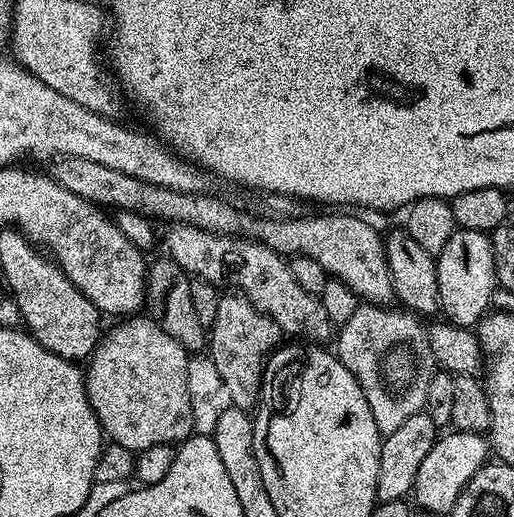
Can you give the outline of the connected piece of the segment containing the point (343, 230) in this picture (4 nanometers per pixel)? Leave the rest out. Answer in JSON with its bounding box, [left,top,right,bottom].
[51,157,394,306]

